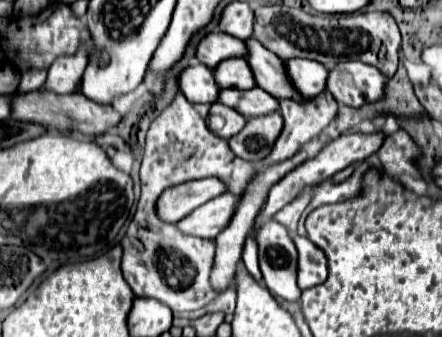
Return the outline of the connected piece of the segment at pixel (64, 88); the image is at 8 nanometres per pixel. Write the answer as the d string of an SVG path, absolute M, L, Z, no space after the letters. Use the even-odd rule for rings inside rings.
M77 54L75 58L59 58L59 62L53 62L51 70L47 72L45 84L39 90L55 94L75 94L85 68L87 58L83 58L83 54Z

